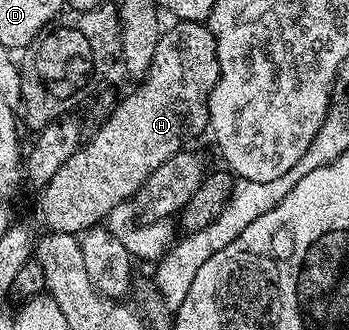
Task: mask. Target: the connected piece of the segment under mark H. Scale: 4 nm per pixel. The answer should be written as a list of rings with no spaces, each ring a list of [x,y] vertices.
[[[179,22],[173,23],[174,27],[170,31],[168,29],[161,35],[159,43],[156,44],[155,55],[152,56],[151,67],[148,68],[147,76],[142,82],[137,83],[133,87],[135,89],[115,108],[110,114],[110,119],[99,128],[94,134],[94,139],[90,143],[79,145],[76,152],[72,152],[72,156],[68,156],[68,160],[64,160],[64,164],[60,164],[60,168],[56,168],[56,172],[51,176],[49,182],[41,187],[42,195],[38,198],[38,214],[47,222],[49,229],[54,232],[66,232],[78,236],[83,231],[97,227],[121,202],[126,202],[137,195],[139,188],[144,184],[144,180],[148,180],[148,176],[152,176],[152,172],[156,172],[156,168],[160,168],[160,164],[164,164],[164,160],[168,160],[172,156],[176,156],[187,145],[186,142],[193,134],[204,131],[210,124],[210,97],[212,96],[212,88],[218,79],[218,53],[216,52],[216,40],[211,32],[209,25],[200,22]]]

